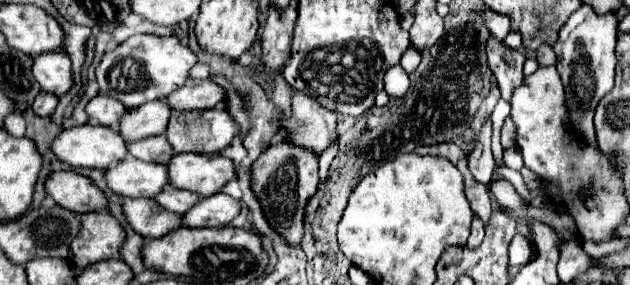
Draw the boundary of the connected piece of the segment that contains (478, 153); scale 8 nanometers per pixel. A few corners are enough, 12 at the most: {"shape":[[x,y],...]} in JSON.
{"shape":[[486,122],[480,144],[468,156],[474,180],[488,184],[494,172],[490,134]]}

